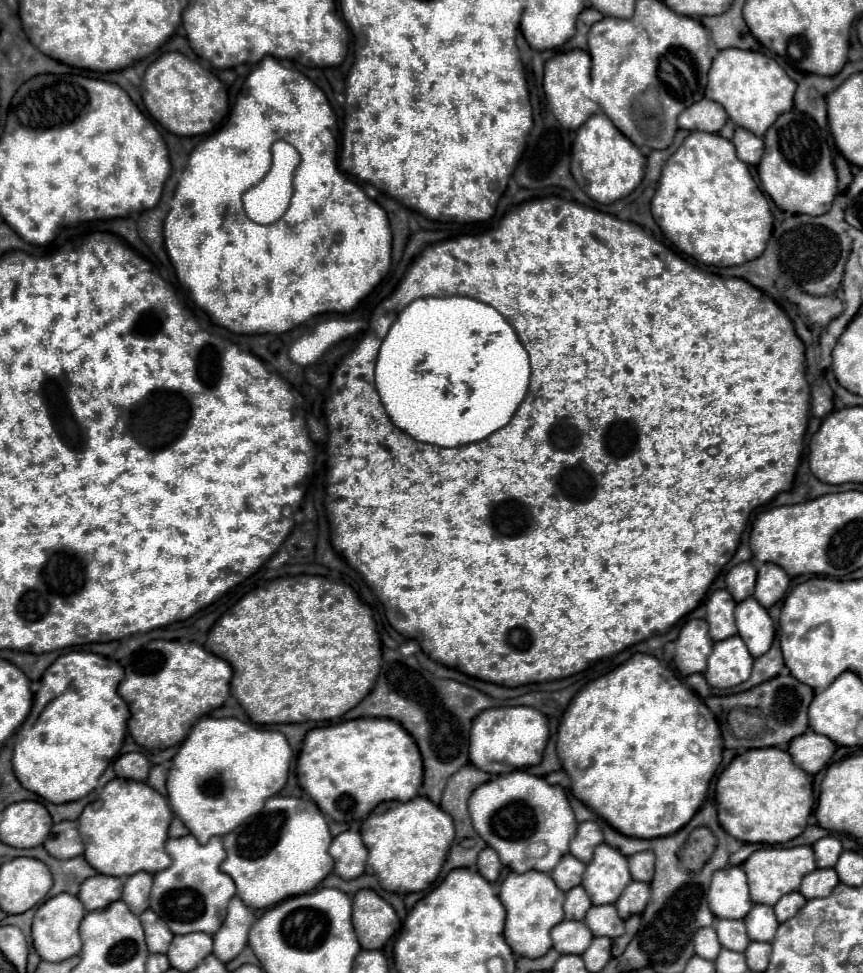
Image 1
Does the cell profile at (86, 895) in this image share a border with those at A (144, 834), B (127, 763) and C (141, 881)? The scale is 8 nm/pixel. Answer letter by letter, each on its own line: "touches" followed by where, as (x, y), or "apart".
A: touches (110, 875)
B: apart
C: touches (122, 889)

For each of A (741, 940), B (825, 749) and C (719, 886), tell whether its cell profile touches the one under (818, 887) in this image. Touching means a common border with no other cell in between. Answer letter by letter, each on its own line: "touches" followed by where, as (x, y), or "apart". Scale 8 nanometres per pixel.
A: apart
B: apart
C: apart

